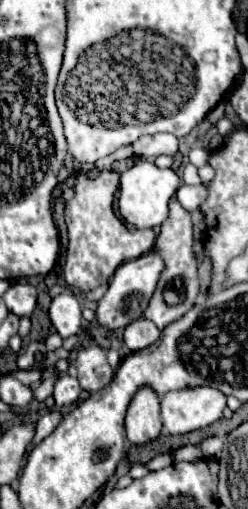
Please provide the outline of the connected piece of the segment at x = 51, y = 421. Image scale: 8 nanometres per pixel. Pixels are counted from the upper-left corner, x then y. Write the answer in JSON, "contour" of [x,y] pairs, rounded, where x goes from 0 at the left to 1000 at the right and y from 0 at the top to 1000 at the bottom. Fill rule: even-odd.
{"contour":[[[194,807],[177,819],[153,823],[153,831],[145,831],[145,839],[137,839],[137,862],[129,862],[129,870],[113,874],[113,886],[105,886],[105,894],[97,894],[97,910],[105,910],[105,898],[113,898],[113,890],[129,886],[129,878],[145,878],[169,862],[185,862],[185,859],[226,843],[226,835],[242,831],[242,823],[250,823],[250,811],[242,811],[242,807]]]}

